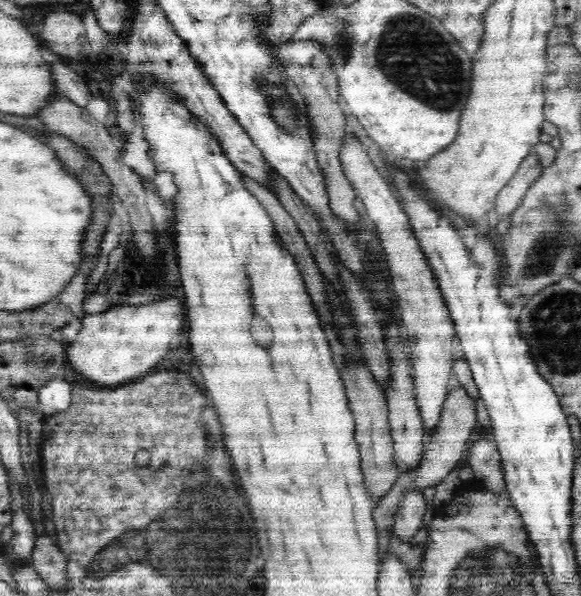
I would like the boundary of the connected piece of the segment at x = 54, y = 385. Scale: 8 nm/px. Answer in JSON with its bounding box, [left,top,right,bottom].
[38,377,71,416]

